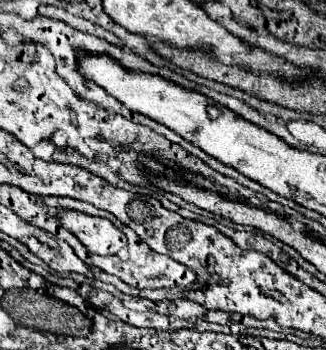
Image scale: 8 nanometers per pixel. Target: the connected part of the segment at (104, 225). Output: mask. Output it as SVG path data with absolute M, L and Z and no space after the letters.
M59 210L57 220L63 228L71 230L93 254L117 254L123 246L127 246L125 234L105 218L79 210Z

